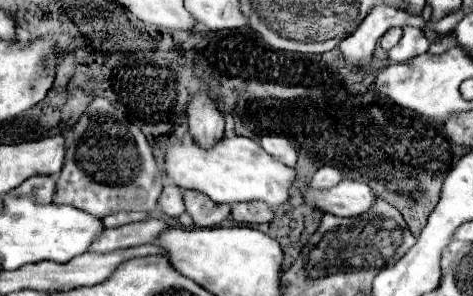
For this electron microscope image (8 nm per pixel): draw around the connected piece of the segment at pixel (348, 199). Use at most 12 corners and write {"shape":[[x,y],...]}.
{"shape":[[355,180],[321,192],[305,188],[313,206],[335,216],[359,216],[379,198]]}

